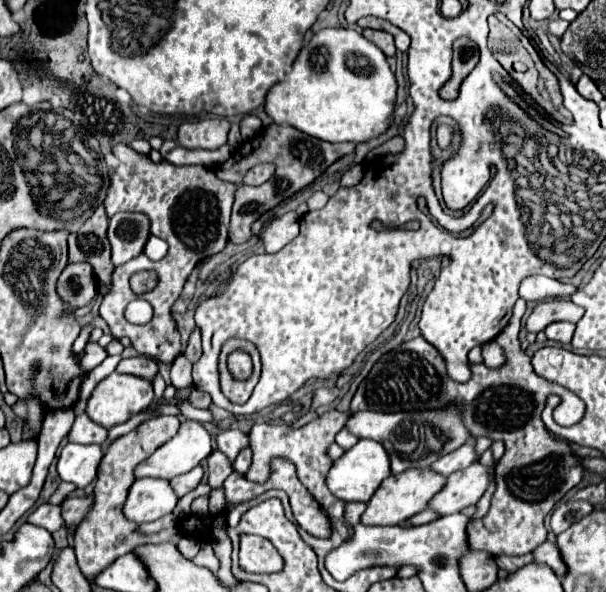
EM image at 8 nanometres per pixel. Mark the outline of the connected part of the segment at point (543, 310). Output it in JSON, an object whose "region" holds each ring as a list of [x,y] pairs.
{"region":[[[556,298],[556,300],[546,300],[540,302],[534,312],[528,316],[526,328],[528,332],[542,332],[548,324],[552,322],[560,322],[560,320],[568,320],[568,322],[578,322],[584,314],[584,308],[574,306],[570,300],[564,298]]]}

